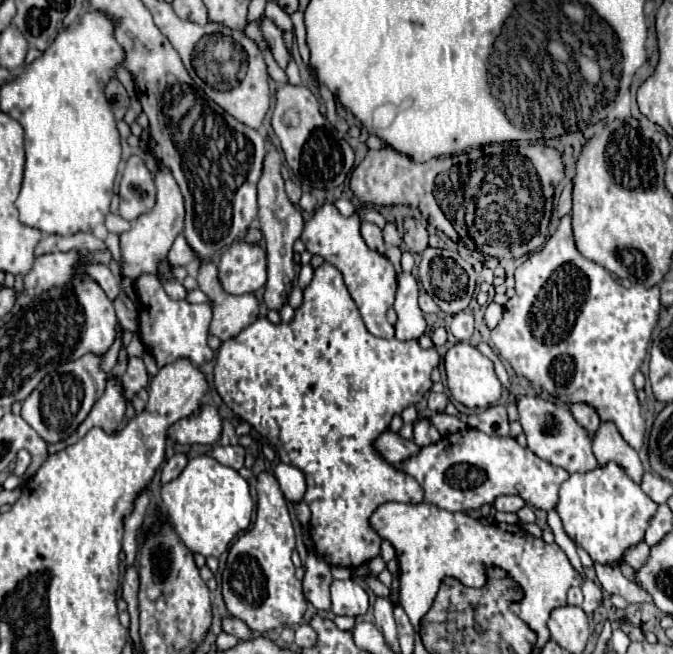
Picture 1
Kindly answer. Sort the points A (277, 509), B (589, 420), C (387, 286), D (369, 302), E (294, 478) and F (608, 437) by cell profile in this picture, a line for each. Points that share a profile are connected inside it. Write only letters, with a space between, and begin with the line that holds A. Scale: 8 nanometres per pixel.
A
B
C D
E
F

